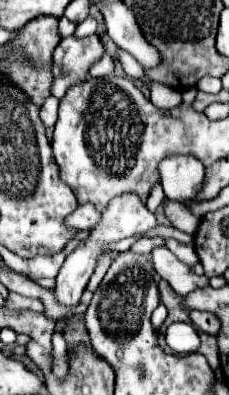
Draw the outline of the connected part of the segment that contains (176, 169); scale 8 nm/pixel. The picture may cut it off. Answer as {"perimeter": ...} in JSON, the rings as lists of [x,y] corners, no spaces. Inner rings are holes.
{"perimeter":[[[172,155],[160,163],[160,183],[170,201],[188,201],[200,191],[204,165],[190,155]]]}

